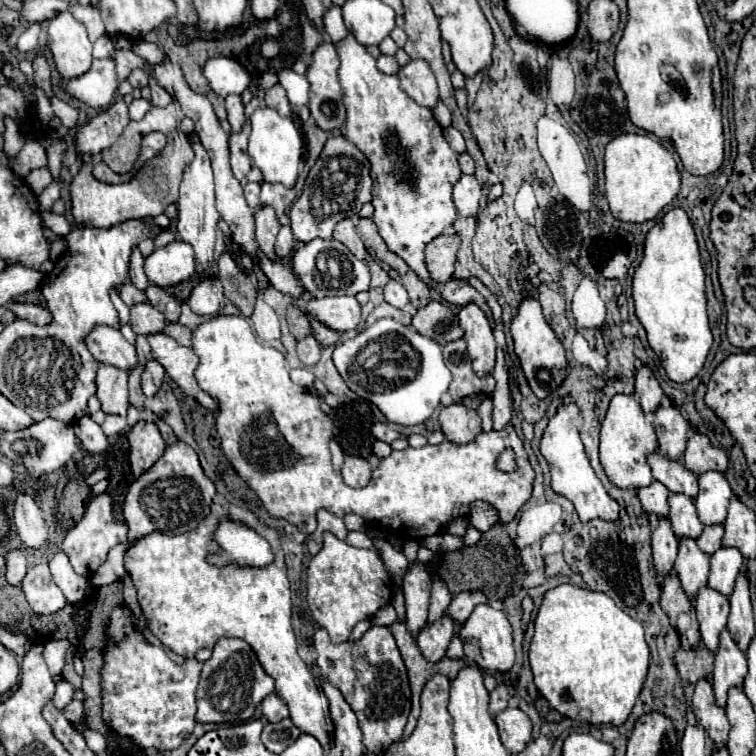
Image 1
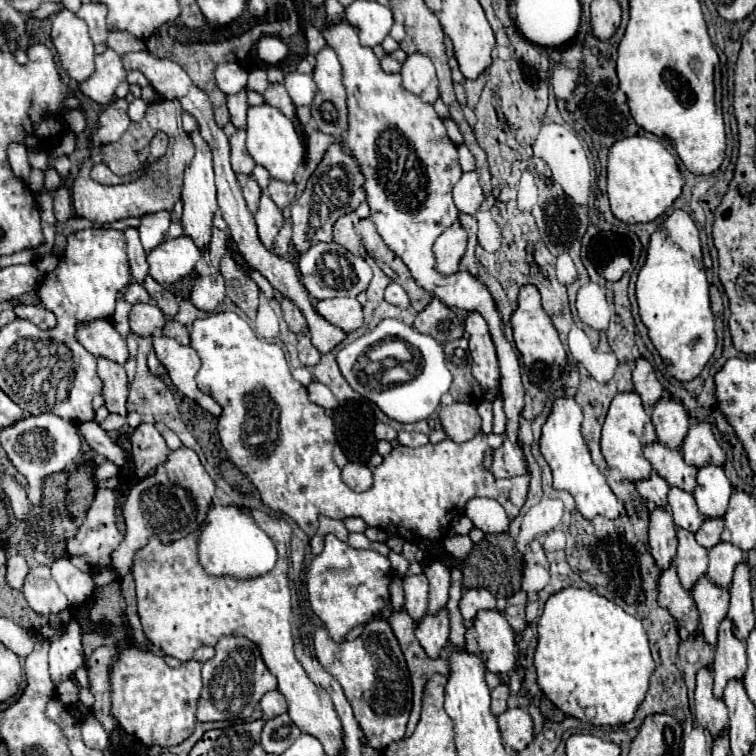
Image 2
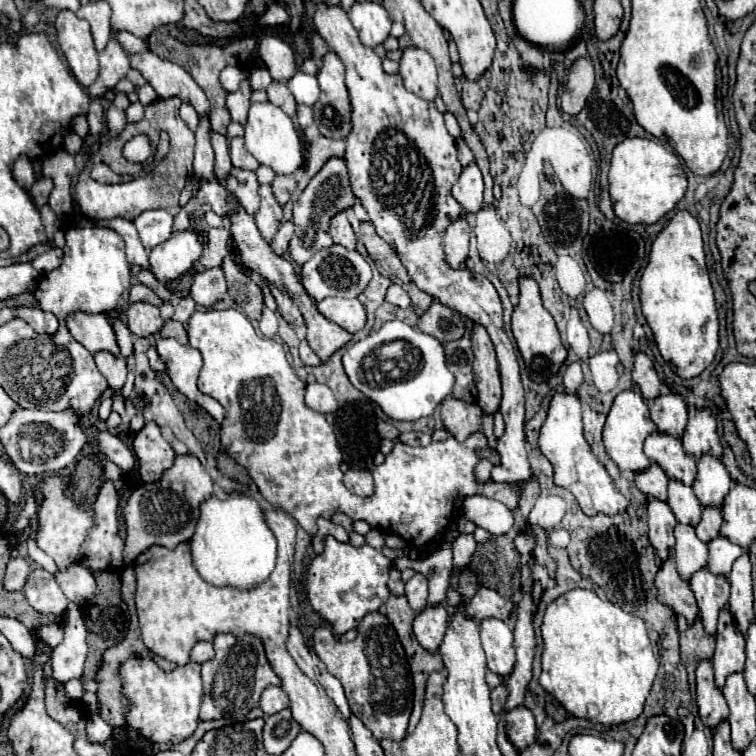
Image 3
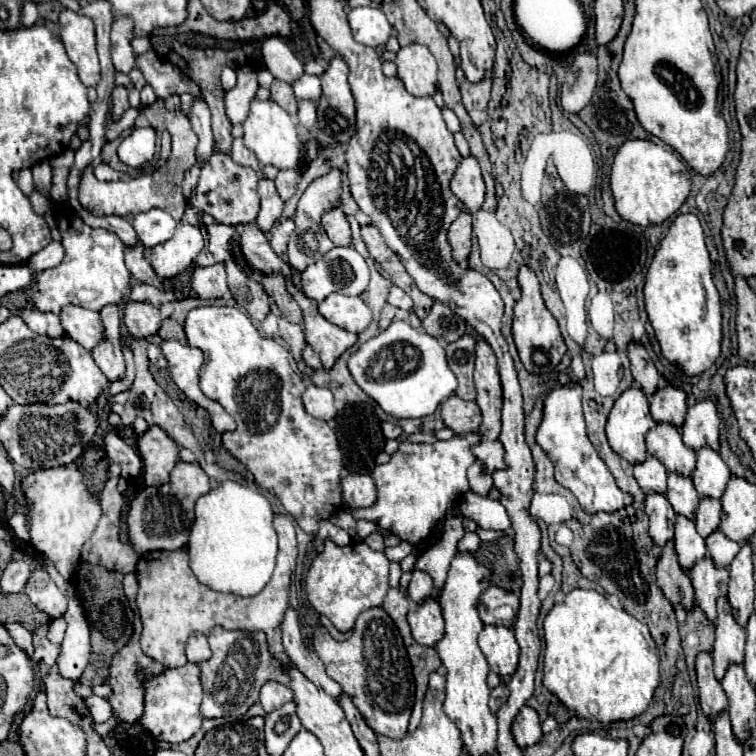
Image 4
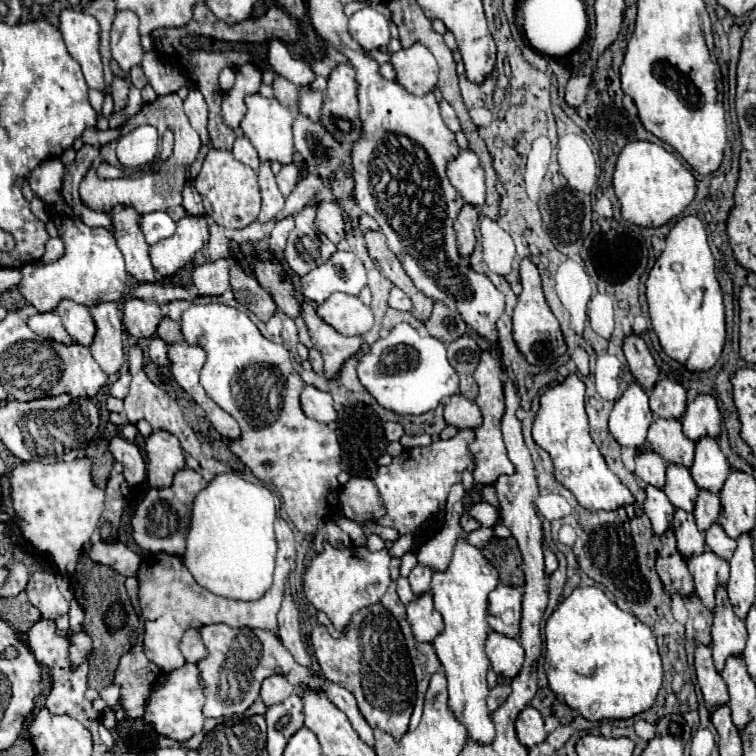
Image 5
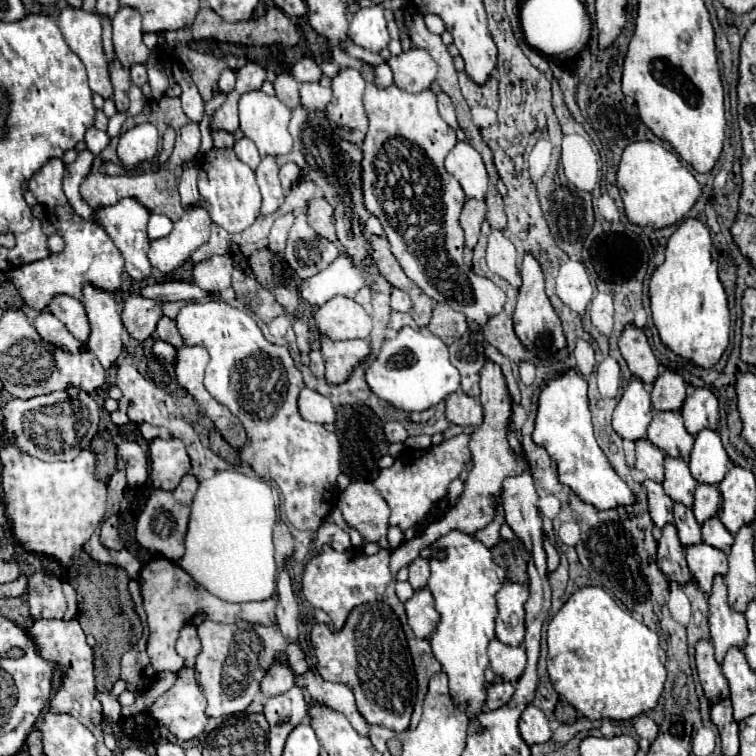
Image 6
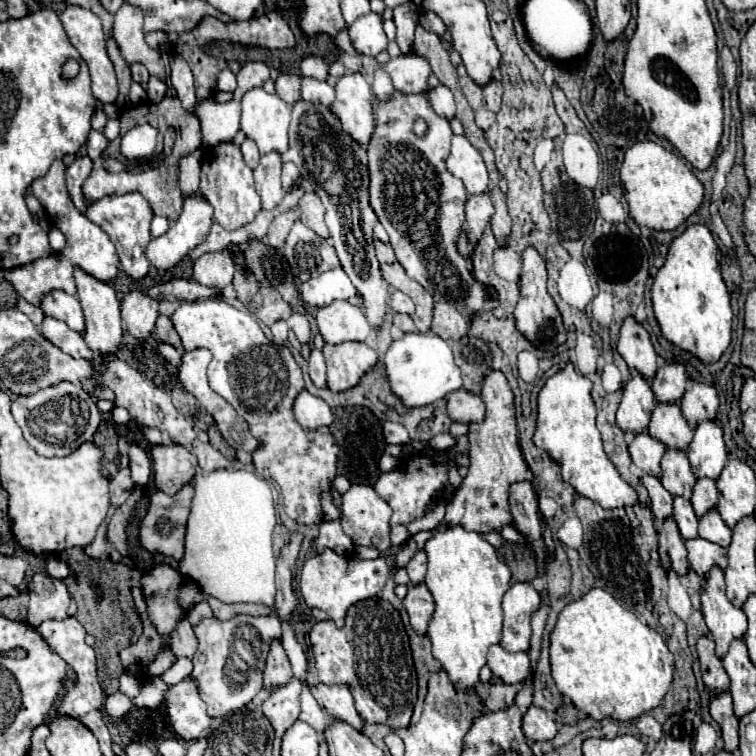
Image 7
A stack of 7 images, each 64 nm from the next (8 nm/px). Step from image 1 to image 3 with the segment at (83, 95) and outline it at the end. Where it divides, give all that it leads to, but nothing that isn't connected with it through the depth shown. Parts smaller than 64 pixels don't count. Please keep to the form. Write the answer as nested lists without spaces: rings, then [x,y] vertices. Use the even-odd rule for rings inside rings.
[[[110,40],[108,46],[98,54],[98,62],[100,62],[100,72],[98,72],[96,82],[88,86],[88,92],[90,96],[104,98],[126,76],[130,68],[128,54],[116,40]]]

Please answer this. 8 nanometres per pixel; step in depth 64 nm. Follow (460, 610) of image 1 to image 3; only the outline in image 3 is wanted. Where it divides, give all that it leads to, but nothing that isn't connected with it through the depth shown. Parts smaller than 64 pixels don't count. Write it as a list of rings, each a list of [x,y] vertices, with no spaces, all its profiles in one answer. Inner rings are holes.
[[[478,588],[476,594],[466,602],[466,616],[474,620],[484,620],[484,618],[500,618],[508,620],[512,612],[512,602],[504,600],[496,590],[490,588]]]

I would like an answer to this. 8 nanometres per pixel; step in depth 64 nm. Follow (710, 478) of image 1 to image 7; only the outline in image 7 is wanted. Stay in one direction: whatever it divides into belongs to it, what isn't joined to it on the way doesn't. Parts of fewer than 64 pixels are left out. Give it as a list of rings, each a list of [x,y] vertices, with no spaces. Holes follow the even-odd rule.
[[[700,422],[686,454],[696,478],[716,480],[728,460],[726,444],[722,440],[722,426],[718,422]]]

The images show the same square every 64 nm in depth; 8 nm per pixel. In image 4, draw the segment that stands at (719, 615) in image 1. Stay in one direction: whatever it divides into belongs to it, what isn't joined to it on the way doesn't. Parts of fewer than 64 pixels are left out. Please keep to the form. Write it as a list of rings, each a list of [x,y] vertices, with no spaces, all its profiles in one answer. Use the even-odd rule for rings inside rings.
[[[706,556],[690,570],[690,580],[696,592],[696,604],[704,610],[710,622],[716,620],[716,600],[728,594],[728,570],[716,568]]]

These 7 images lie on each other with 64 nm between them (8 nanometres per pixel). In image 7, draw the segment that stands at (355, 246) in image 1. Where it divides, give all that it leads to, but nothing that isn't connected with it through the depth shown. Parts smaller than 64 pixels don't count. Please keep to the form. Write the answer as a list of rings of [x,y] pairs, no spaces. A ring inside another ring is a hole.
[[[308,192],[308,194],[302,196],[302,200],[300,200],[300,220],[308,228],[312,228],[320,238],[330,238],[328,226],[324,222],[324,214],[326,214],[326,208],[314,192]]]

